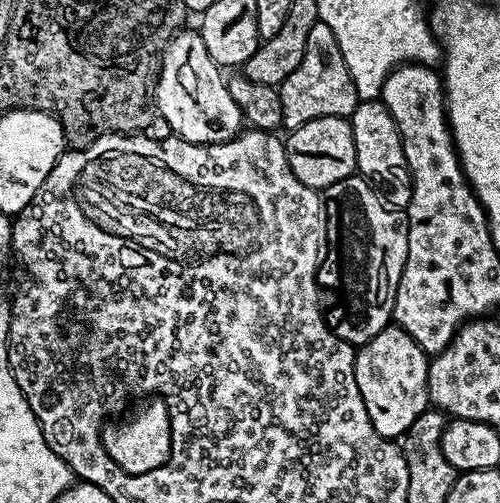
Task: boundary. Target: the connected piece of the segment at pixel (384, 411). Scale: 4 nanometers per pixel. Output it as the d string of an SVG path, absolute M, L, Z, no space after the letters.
M388 326L380 330L367 344L357 349L354 358L356 386L360 390L360 398L364 398L368 418L372 418L372 426L379 434L387 438L401 438L408 426L412 426L412 422L416 422L416 418L420 418L420 414L427 411L430 404L429 369L430 360L427 352L403 328L397 326Z

